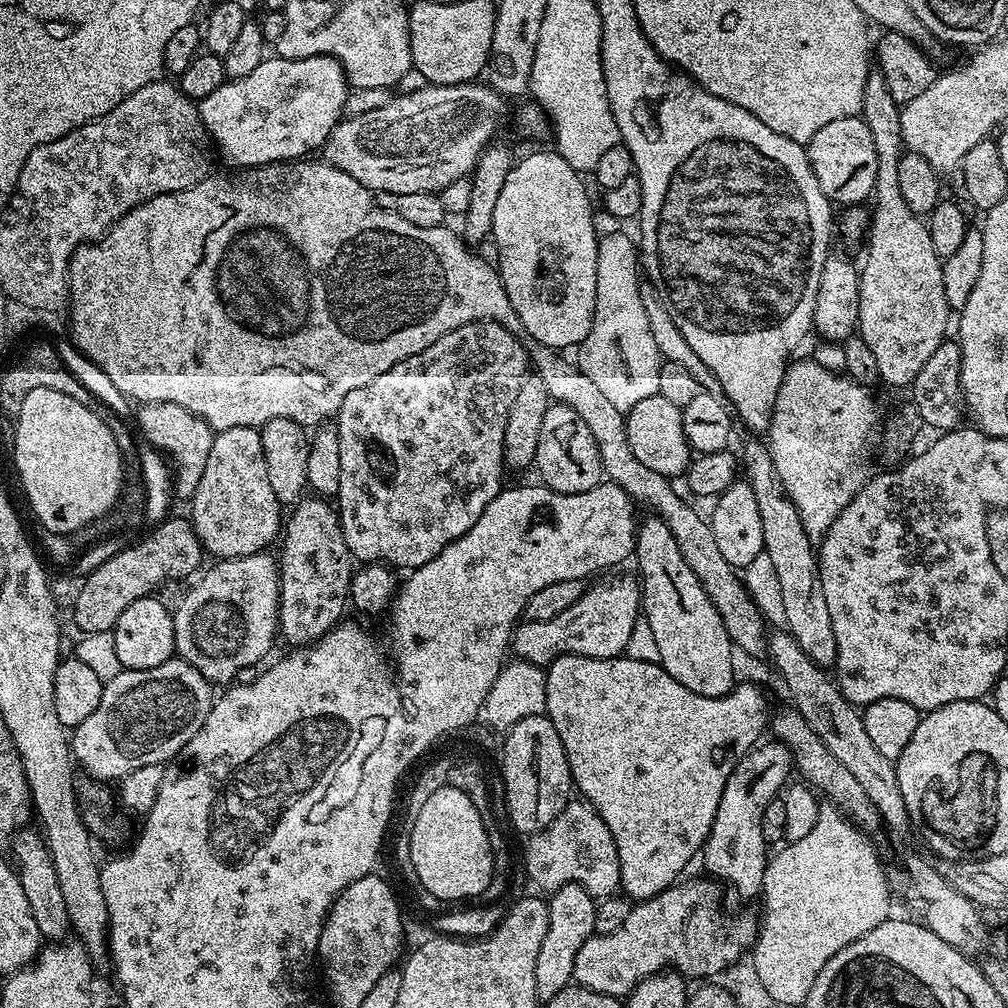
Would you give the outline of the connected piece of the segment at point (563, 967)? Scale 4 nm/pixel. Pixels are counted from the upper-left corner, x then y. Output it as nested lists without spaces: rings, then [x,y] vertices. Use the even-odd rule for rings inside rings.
[[[567,884],[551,893],[546,900],[548,906],[548,929],[542,946],[538,949],[538,963],[534,966],[534,990],[540,1001],[554,998],[558,990],[573,983],[574,958],[578,950],[594,935],[594,914],[597,901],[586,889],[577,884]]]

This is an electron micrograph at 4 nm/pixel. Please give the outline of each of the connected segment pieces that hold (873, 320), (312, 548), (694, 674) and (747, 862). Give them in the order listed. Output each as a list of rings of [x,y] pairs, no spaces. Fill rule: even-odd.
[[[878,70],[869,71],[866,78],[866,90],[862,90],[862,110],[860,111],[860,116],[866,122],[866,126],[870,126],[870,138],[874,138],[874,150],[878,154],[878,178],[876,179],[876,190],[874,193],[876,212],[874,208],[870,216],[870,227],[866,240],[868,253],[864,256],[864,268],[862,264],[862,267],[859,269],[860,297],[858,298],[858,318],[860,323],[858,325],[858,333],[865,340],[866,345],[870,346],[871,353],[874,354],[880,376],[879,379],[883,383],[888,383],[892,388],[907,389],[914,382],[914,378],[918,378],[918,370],[922,370],[922,366],[926,366],[926,362],[934,354],[934,350],[938,350],[938,346],[949,335],[948,315],[950,315],[950,309],[946,302],[946,286],[942,286],[942,257],[934,250],[934,242],[930,242],[927,223],[917,216],[914,210],[910,210],[910,206],[906,206],[906,198],[902,198],[902,189],[898,187],[898,162],[902,155],[901,145],[904,143],[900,109],[901,105],[897,104],[896,99],[891,97],[890,90],[886,87],[886,78],[882,78],[882,74]]]
[[[315,494],[301,499],[299,503],[287,513],[286,523],[282,528],[282,541],[284,545],[278,551],[280,565],[280,619],[278,632],[281,637],[289,640],[289,645],[303,646],[322,639],[331,628],[341,623],[344,604],[349,603],[354,575],[354,557],[346,546],[344,531],[340,525],[340,514],[335,507],[332,508],[327,499]]]
[[[648,514],[639,521],[636,530],[636,550],[634,561],[640,567],[638,579],[642,589],[642,616],[650,626],[650,634],[654,638],[654,646],[658,646],[660,665],[686,690],[694,690],[694,694],[703,696],[724,696],[732,691],[736,672],[732,669],[732,652],[734,645],[727,634],[726,626],[715,609],[713,602],[707,597],[693,570],[690,570],[682,553],[678,550],[674,535],[669,526],[657,514]]]
[[[763,744],[740,757],[734,766],[722,790],[718,814],[714,814],[712,829],[702,849],[702,860],[704,856],[704,864],[708,867],[707,875],[725,885],[728,883],[740,896],[761,895],[764,871],[770,859],[769,849],[762,838],[762,813],[772,800],[783,793],[789,783],[788,775],[794,772],[792,755],[785,744]]]

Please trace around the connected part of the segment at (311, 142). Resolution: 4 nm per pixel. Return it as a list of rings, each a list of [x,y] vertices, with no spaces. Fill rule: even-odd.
[[[277,54],[266,58],[250,74],[237,80],[225,79],[214,94],[198,101],[200,117],[211,143],[229,160],[229,165],[258,168],[262,164],[291,162],[323,149],[332,127],[339,124],[350,85],[339,61],[332,56],[316,56],[287,60]]]

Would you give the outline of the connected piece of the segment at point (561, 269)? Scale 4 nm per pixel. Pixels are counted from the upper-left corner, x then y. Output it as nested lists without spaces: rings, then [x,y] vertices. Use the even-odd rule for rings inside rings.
[[[555,150],[532,152],[515,161],[494,206],[491,239],[496,239],[500,259],[500,281],[514,306],[514,314],[540,343],[557,350],[575,349],[590,334],[594,318],[594,298],[598,290],[598,231],[592,221],[592,204],[584,189],[581,173],[576,172]]]

